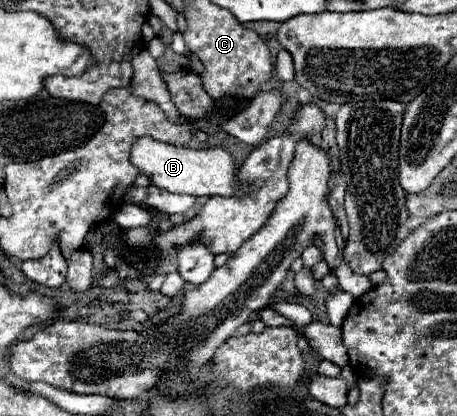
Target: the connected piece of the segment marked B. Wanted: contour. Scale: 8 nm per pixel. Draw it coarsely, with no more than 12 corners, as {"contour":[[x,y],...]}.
{"contour":[[150,136],[130,162],[174,194],[232,196],[236,168],[222,148],[192,150]]}

